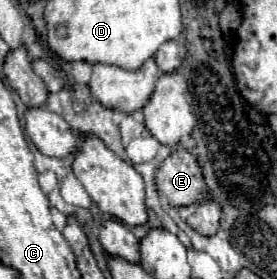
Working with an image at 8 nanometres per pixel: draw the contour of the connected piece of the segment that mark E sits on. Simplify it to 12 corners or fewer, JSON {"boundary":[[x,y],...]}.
{"boundary":[[177,147],[155,173],[173,207],[205,193],[203,167]]}

